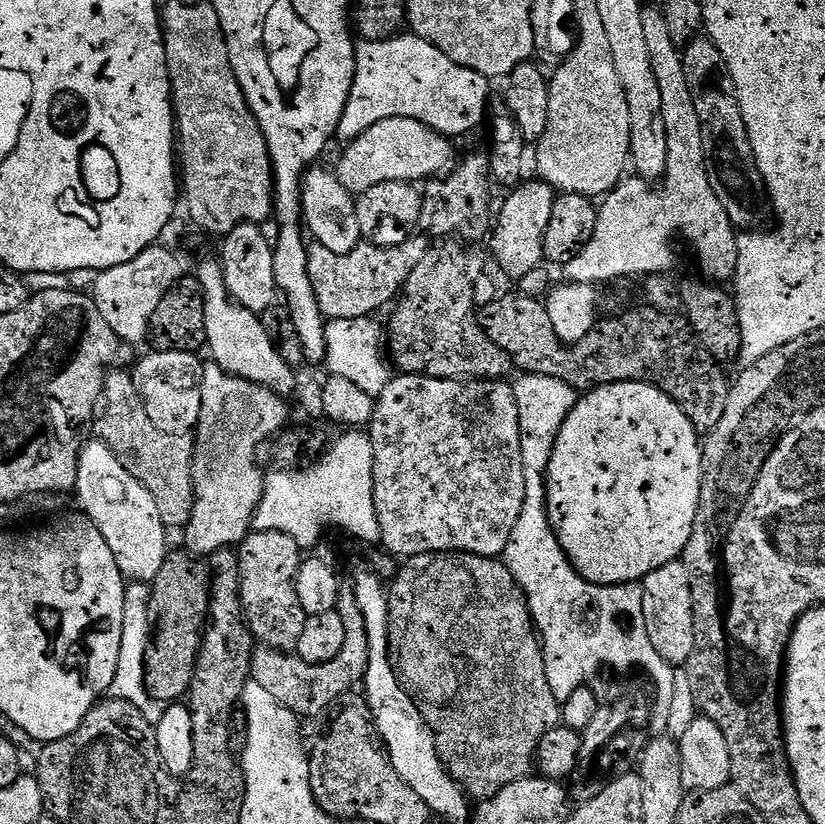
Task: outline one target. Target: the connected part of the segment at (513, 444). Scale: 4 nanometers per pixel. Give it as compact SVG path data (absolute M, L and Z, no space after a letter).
M396 374L391 377L380 396L375 397L376 409L370 425L370 435L374 442L374 496L380 526L379 543L384 544L386 551L393 552L394 555L400 556L399 558L431 552L469 552L479 556L503 557L506 546L510 542L510 534L514 534L514 526L518 526L518 518L522 518L522 510L526 502L526 474L522 470L518 402L514 398L513 385L508 383L507 379L440 380L437 376Z

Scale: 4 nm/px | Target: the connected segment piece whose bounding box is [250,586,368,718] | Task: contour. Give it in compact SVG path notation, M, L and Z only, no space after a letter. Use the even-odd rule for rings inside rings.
M341 587L338 611L342 622L346 622L346 646L342 646L342 654L338 654L338 658L330 662L307 664L298 655L278 652L274 648L263 646L253 651L250 679L258 682L258 686L263 686L277 702L286 706L286 710L290 710L297 718L320 716L324 711L327 713L355 689L352 688L355 684L357 687L363 681L368 669L368 634L365 616L351 587Z

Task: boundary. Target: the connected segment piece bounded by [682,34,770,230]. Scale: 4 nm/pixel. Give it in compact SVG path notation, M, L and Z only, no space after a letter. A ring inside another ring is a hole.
M704 34L689 41L682 55L690 94L694 94L694 110L698 110L698 122L702 122L702 146L708 159L710 186L714 186L718 202L722 202L726 214L730 214L732 225L738 230L759 229L756 227L770 216L768 187L754 158L754 146L750 144L746 118L742 118L742 106L736 97L726 58L722 58L722 50Z

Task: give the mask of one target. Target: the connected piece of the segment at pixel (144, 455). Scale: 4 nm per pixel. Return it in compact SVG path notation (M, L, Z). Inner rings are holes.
M128 370L109 371L104 379L102 415L99 420L99 435L109 450L120 459L122 466L126 466L126 470L130 470L130 474L134 474L134 478L138 478L138 482L150 490L165 529L183 529L190 522L196 501L192 481L195 439L183 432L166 434L166 430L158 430L158 426L150 422L150 414L146 414L146 406L138 394L133 373Z

